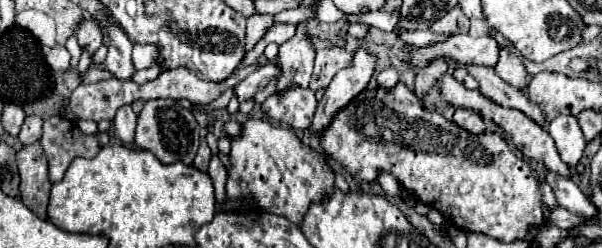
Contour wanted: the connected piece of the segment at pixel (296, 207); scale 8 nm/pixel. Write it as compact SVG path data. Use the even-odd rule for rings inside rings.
M265 120L245 122L243 136L231 140L229 158L229 200L223 204L223 210L235 210L239 206L239 198L243 194L251 194L257 200L259 210L285 216L287 220L299 224L299 218L303 218L303 210L307 210L307 206L315 202L315 198L331 194L335 186L335 174L319 154L305 148L293 132L271 126Z

